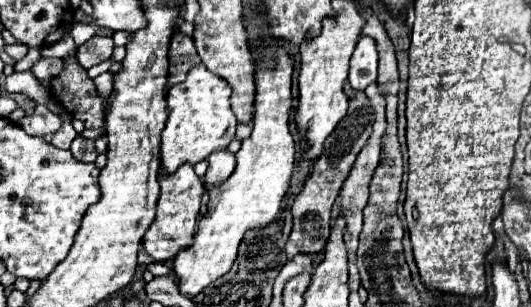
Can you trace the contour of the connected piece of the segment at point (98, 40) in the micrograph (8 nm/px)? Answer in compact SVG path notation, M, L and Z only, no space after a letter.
M93 36L83 46L79 46L79 50L77 50L77 62L83 68L91 68L95 64L101 64L103 60L107 60L107 58L103 58L103 46L113 46L113 38Z

